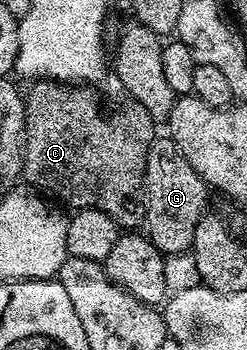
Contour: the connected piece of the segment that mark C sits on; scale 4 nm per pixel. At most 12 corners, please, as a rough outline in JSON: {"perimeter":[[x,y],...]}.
{"perimeter":[[91,87],[24,96],[23,179],[69,209],[144,223],[154,121]]}

